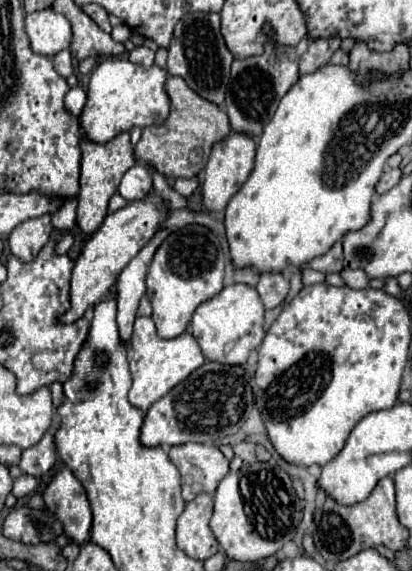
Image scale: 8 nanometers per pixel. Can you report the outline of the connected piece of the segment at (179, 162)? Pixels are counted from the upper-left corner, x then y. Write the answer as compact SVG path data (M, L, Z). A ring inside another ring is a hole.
M167 77L165 89L167 89L167 95L169 95L169 99L171 99L171 113L169 113L167 121L165 121L161 127L151 127L151 133L149 133L149 127L143 129L143 135L141 135L139 143L135 145L135 157L137 157L139 161L145 161L145 163L153 165L161 175L165 175L165 177L169 177L169 179L177 179L177 177L189 179L189 177L195 177L195 175L205 167L205 157L211 153L211 147L213 147L217 141L221 141L221 139L225 139L225 137L229 135L231 125L229 125L227 113L225 113L219 105L215 105L215 103L203 99L201 95L197 95L193 89L189 89L189 85L187 85L181 77ZM191 149L201 149L201 151L205 153L205 157L203 157L201 163L193 165L193 163L189 161L189 151L191 151Z

